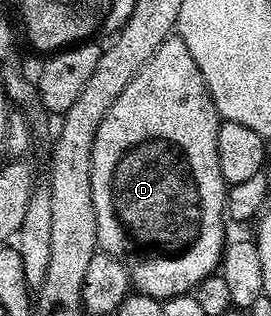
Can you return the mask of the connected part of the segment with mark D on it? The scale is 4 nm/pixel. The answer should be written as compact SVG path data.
M171 35L166 38L158 50L144 63L141 71L134 76L132 83L120 91L116 103L108 107L108 115L104 115L104 123L96 131L96 139L92 147L92 203L96 207L96 231L98 232L98 249L114 257L126 268L129 284L135 290L149 297L165 299L189 294L209 273L215 272L222 263L222 250L228 244L226 237L226 180L220 175L220 159L216 147L216 135L220 118L210 98L208 87L204 83L204 75L200 75L200 67L196 67L196 59L192 59L192 51L184 47L181 37Z

